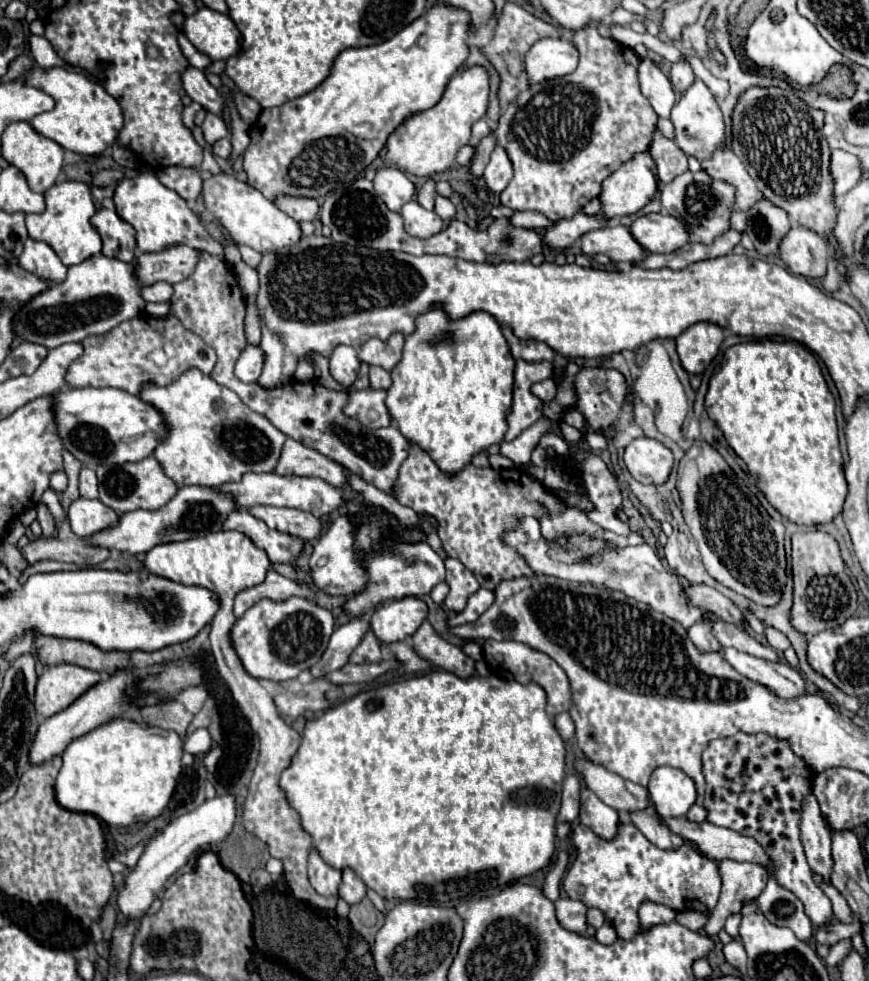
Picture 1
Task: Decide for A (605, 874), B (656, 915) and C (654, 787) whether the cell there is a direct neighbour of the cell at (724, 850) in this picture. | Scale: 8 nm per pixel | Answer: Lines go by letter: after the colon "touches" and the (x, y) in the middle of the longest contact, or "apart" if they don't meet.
A: touches (701, 852)
B: apart
C: touches (674, 817)

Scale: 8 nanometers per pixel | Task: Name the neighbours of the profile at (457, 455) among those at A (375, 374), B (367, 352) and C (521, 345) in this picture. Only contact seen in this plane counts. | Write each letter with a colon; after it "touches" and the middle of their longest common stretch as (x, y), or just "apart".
A: touches (391, 380)
B: touches (401, 353)
C: touches (507, 343)

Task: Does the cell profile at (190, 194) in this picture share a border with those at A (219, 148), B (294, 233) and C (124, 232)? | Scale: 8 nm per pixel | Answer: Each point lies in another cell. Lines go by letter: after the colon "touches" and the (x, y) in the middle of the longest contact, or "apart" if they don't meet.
A: apart
B: touches (201, 188)
C: apart

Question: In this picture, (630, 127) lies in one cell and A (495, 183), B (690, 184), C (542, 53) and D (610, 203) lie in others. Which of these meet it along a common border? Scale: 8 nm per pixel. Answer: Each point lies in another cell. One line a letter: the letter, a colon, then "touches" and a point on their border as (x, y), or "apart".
A: touches (511, 164)
B: apart
C: touches (564, 74)
D: touches (617, 169)

